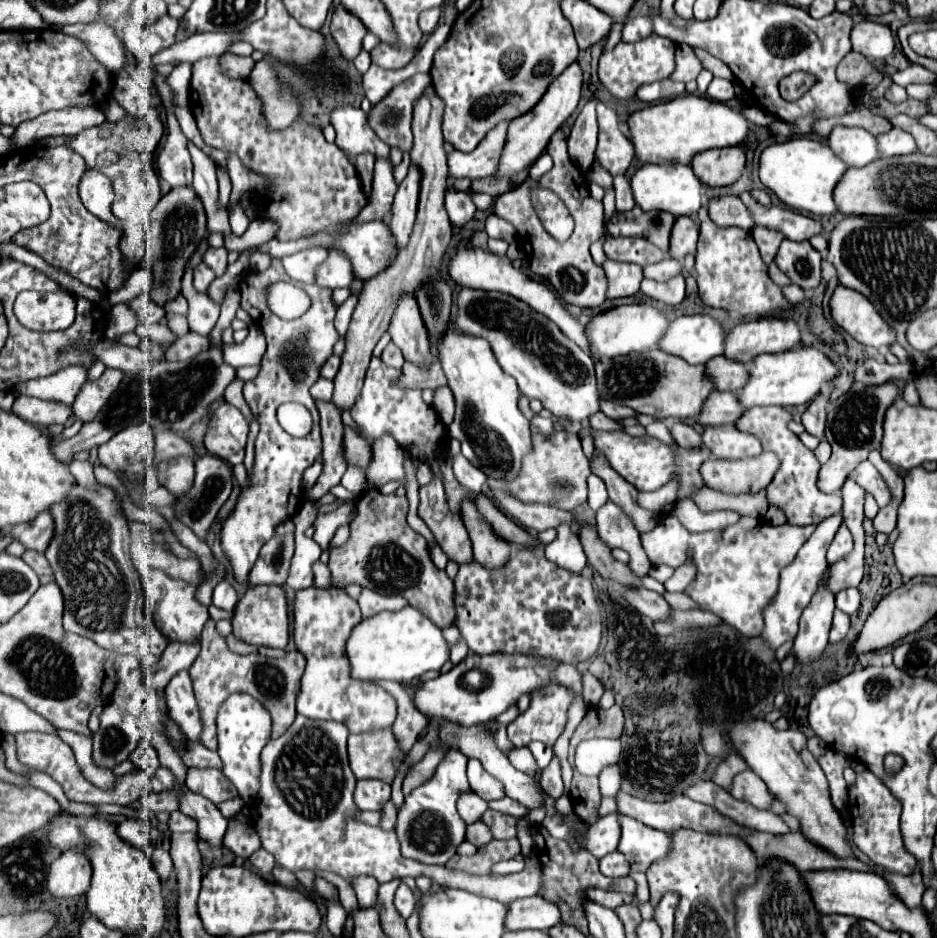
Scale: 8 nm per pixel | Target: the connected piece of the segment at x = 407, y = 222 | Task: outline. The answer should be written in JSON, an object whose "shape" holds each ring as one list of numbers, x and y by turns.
{"shape":[[410,163,408,175,398,185,398,191,394,195,392,203,392,217,390,217,390,231,394,233,398,247,404,247,408,243,408,237,412,233,412,225,416,221,416,205,418,205,418,191,420,191,420,167]]}

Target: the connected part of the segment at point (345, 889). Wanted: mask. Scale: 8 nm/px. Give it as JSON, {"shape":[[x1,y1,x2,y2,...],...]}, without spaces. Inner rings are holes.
{"shape":[[318,871,318,875,322,875,326,881,332,881,332,883,338,887,340,903,342,903,342,907,344,907,348,913,352,913,352,911,358,909,356,893,354,893,352,885,350,885,346,879,342,879,338,873,332,873,332,871]]}

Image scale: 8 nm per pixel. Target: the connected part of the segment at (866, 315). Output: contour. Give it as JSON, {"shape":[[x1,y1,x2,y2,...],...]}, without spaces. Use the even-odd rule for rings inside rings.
{"shape":[[838,285,830,299,830,313,836,325,868,347,888,347,896,341,892,329,876,313,872,303,854,289]]}

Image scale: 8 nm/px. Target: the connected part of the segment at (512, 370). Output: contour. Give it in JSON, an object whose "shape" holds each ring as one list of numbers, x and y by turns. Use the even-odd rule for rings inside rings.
{"shape":[[462,289,458,295,458,329,484,337,500,363,502,371,512,375,522,395,542,401,544,409,568,421,586,421,600,411,596,393,594,361,576,343,572,343,556,323,536,313,524,301,496,291]]}

